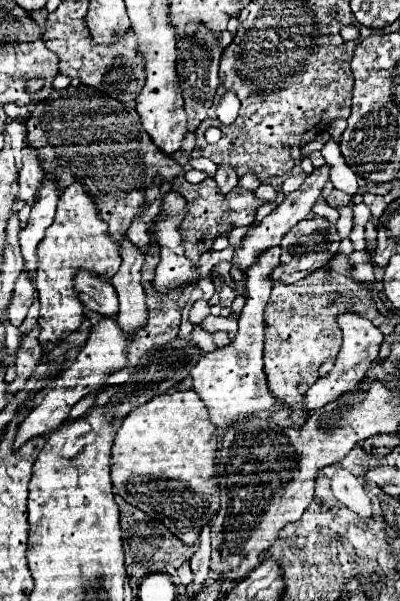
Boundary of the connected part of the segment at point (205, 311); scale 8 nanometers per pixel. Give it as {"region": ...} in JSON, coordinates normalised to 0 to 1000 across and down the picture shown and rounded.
{"region":[[[493,501],[488,507],[483,507],[483,514],[478,514],[478,521],[473,521],[473,534],[483,537],[483,541],[503,541],[503,534],[518,527],[518,524],[528,524],[528,517],[523,517],[523,507],[518,507],[518,501]]]}

